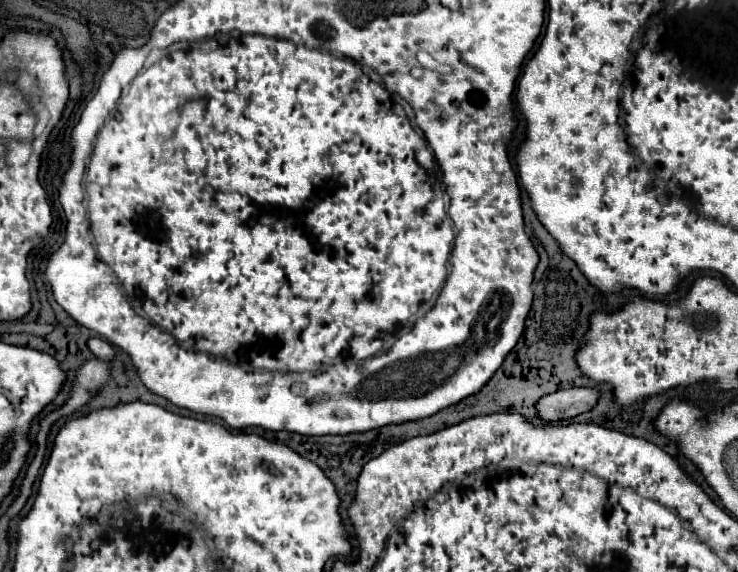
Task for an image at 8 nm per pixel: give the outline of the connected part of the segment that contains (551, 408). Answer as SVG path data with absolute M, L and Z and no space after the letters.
M574 387L542 397L536 409L544 421L560 421L590 411L598 403L598 397L600 391L594 387Z

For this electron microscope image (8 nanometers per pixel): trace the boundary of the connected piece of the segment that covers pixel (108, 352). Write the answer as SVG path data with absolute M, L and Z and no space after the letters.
M90 339L90 341L88 341L88 347L90 347L90 351L92 351L98 359L102 359L102 361L112 361L114 355L116 355L114 347L112 347L108 341L104 341L104 339Z

